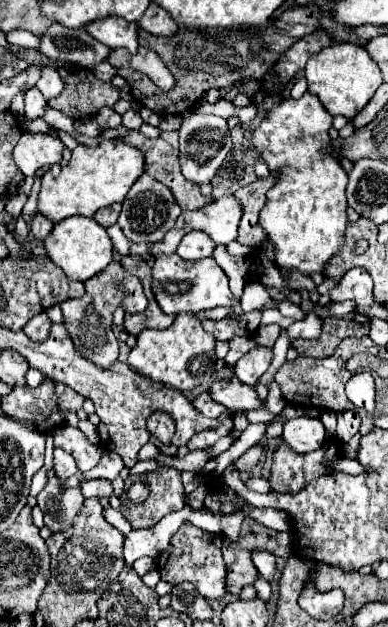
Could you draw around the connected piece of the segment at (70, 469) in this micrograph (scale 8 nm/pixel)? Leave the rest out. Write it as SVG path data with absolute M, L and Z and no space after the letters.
M55 447L53 449L53 469L55 469L55 475L61 479L61 481L67 481L73 473L77 473L77 465L75 465L75 459L61 451L61 447Z

